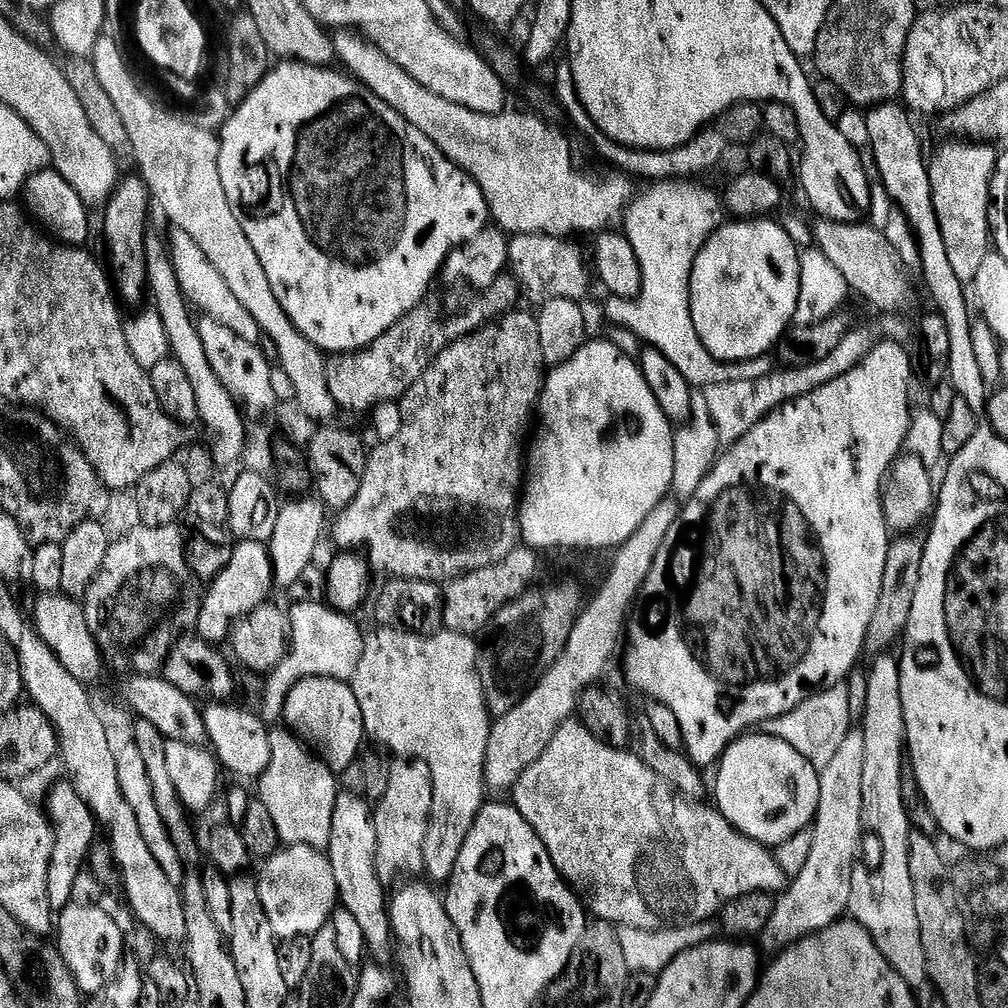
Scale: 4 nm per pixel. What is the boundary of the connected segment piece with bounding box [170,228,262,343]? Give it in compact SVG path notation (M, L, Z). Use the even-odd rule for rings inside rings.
M172 228L170 234L172 234L170 251L174 270L178 274L182 294L187 298L189 305L196 310L201 308L200 312L203 315L216 319L222 326L226 326L246 341L257 343L262 336L258 322L254 322L254 318L250 318L250 310L246 310L246 306L242 306L242 302L238 302L238 298L230 294L230 286L226 286L226 278L222 278L222 274L218 274L218 270L210 266L210 258L202 254L202 246L198 246L198 242L194 242L194 238L190 238L190 234L186 234L181 228Z

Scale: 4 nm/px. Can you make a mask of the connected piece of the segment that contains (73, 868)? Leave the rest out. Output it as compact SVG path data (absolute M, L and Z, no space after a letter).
M70 782L63 783L53 786L52 793L48 796L48 804L46 803L46 815L52 821L52 828L56 831L54 854L50 858L48 871L48 893L53 910L65 908L72 903L74 882L89 863L90 853L97 843L96 832L98 833L96 815L92 813L88 803L80 797L78 790Z

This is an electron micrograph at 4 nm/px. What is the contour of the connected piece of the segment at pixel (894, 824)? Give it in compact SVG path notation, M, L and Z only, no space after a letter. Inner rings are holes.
M881 654L871 661L872 668L867 669L867 701L865 718L862 721L862 731L864 741L866 742L866 755L862 761L862 814L864 815L864 827L870 833L876 835L876 840L880 843L880 865L871 872L864 866L857 866L852 872L852 893L850 894L850 902L848 903L848 912L851 919L857 924L862 925L867 932L874 938L874 946L878 946L878 950L882 950L882 958L886 958L886 962L890 962L890 966L910 985L913 990L920 990L923 984L929 983L928 967L926 966L926 949L922 947L922 929L918 926L918 909L914 907L914 882L910 882L910 858L908 857L908 834L910 825L906 818L906 806L902 806L902 766L906 763L906 737L904 734L904 711L902 710L902 682L900 681L900 661L895 655Z

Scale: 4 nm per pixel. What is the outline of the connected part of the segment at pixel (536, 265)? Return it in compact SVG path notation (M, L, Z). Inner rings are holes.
M540 232L538 234L516 234L511 237L508 241L508 268L510 269L511 275L514 277L517 284L520 286L520 291L523 293L525 297L528 296L530 299L533 300L536 306L541 304L545 304L546 302L550 302L554 298L566 298L567 300L574 300L577 302L584 302L584 299L588 296L588 272L590 276L590 268L584 265L584 260L580 257L580 252L578 249L575 248L574 245L568 244L572 243L569 242L567 239L561 238L559 236L544 236Z

